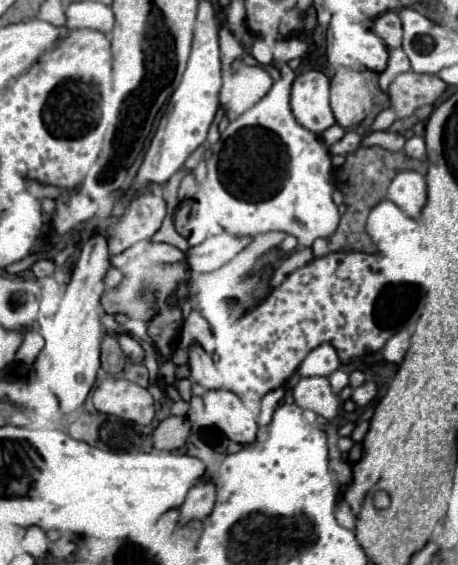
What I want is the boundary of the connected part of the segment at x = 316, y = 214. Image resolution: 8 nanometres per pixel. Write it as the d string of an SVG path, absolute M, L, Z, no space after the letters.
M261 40L251 44L249 54L259 64L275 66L281 76L261 102L257 102L253 108L231 120L227 128L221 132L221 138L211 148L211 156L207 160L207 178L203 182L203 190L217 214L221 228L231 236L241 238L241 236L257 236L263 232L279 230L293 234L301 246L311 246L315 238L329 238L339 224L339 212L335 202L331 200L333 194L331 156L323 138L303 128L291 112L289 100L291 100L291 84L295 80L295 72L287 64L275 62L271 48Z

